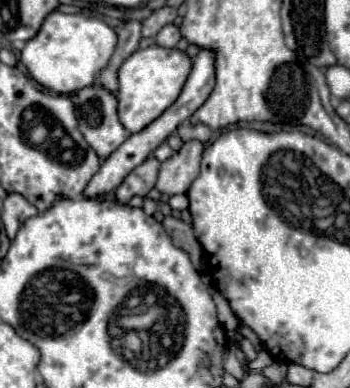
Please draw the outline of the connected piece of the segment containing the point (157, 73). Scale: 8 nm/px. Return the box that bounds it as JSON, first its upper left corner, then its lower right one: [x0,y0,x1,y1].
[119,45,191,133]

